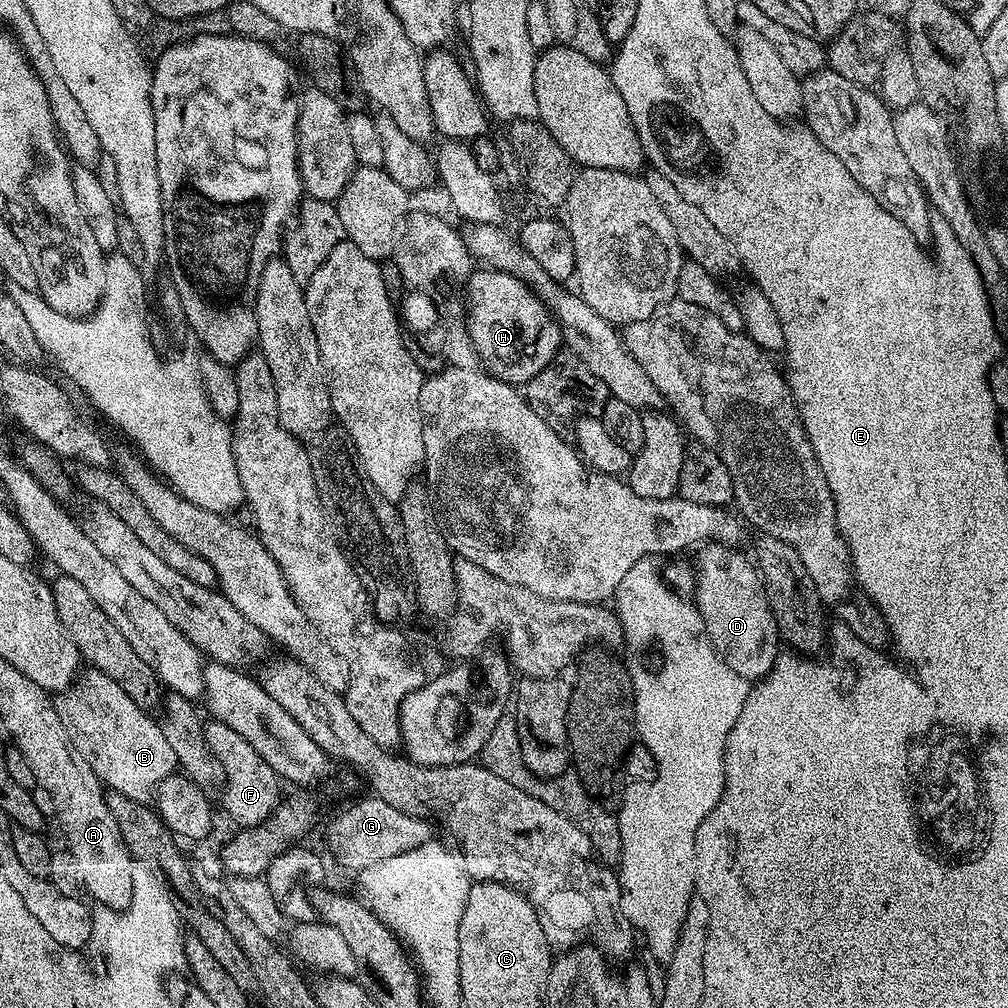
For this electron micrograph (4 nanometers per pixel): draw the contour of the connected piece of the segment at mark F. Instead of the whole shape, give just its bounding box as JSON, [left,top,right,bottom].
[204,719,282,829]

